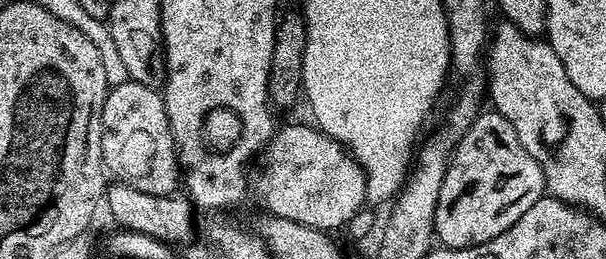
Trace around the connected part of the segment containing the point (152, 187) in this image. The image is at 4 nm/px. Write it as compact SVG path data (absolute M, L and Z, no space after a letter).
M116 83L110 88L105 97L105 105L101 109L101 153L103 154L103 165L108 172L115 174L114 178L120 183L127 183L133 189L141 189L141 193L153 193L154 195L170 195L176 189L175 186L180 186L181 183L181 164L179 162L179 152L175 149L175 138L171 132L169 125L169 117L165 113L165 105L163 104L162 94L154 86L146 87L140 83Z

